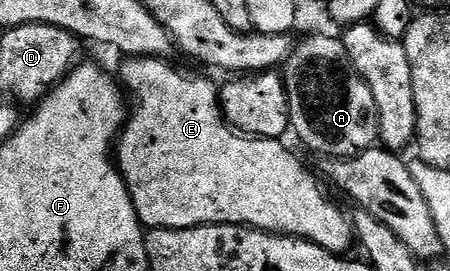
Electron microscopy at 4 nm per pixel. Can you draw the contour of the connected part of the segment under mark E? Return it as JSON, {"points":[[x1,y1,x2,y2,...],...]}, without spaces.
{"points":[[133,56,131,58,125,59,123,61,124,65,121,66,120,72,118,71,118,80,121,85,130,93,131,99,133,101,140,100,137,104,134,104,134,107,131,109,130,115,114,145,114,163,117,168,120,169,120,176,126,182,126,186,128,187,128,193,130,194,130,198,134,202,134,210,138,214,138,218,140,219,141,225,145,229,151,230,153,228,201,228,203,224,239,224,241,228,257,228,260,232,275,232,278,236,297,236,299,240,309,240,310,242,314,242,318,246,322,246,326,250,330,250,331,252,335,252,337,254,347,253,347,248,354,244,354,231,353,231,353,221,350,219,349,213,344,213,342,209,339,208,338,205,335,204,334,201,328,200,328,196,324,193,324,188,322,185,316,181,318,179,317,173,307,168,306,165,303,164,302,161,299,160,298,157,295,156,294,153,291,152,288,148,283,148,283,143,280,140,257,140,250,136,245,136,236,131,235,128,231,127,227,120,224,118,224,113,220,111,220,93,218,91,217,85,214,83,211,84,210,81,207,80,204,76,195,76,192,72,183,72,180,68,171,68,168,65,169,61,164,58,153,58,151,56]]}

